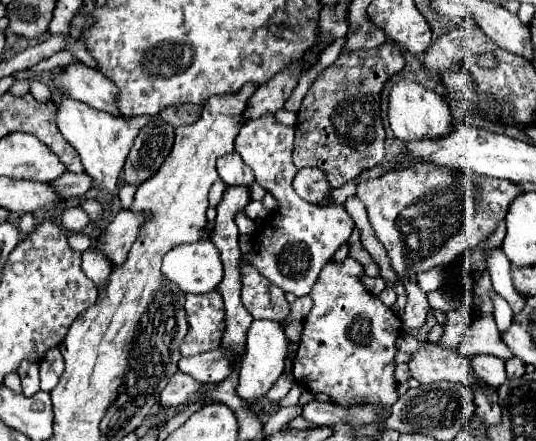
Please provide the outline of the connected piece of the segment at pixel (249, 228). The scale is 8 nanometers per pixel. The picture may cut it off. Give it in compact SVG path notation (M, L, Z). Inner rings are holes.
M241 209L236 217L235 217L235 222L238 227L239 233L241 235L247 235L250 236L254 233L255 231L255 222L254 220L251 220L248 218L245 213L244 209Z

